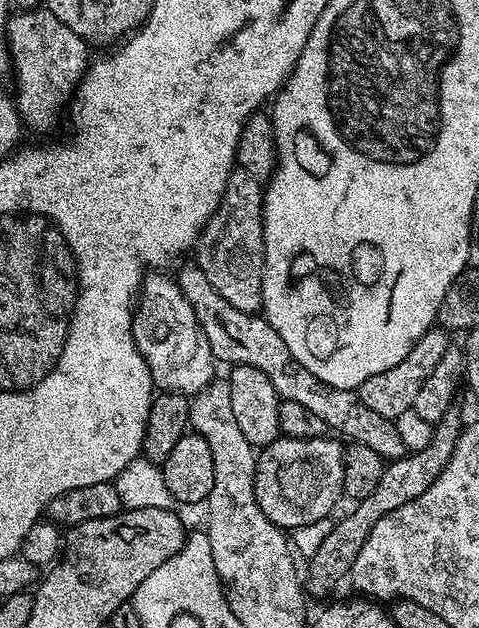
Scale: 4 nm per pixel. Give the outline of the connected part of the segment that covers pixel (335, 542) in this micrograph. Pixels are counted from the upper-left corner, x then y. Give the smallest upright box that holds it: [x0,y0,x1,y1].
[304,410,460,596]

